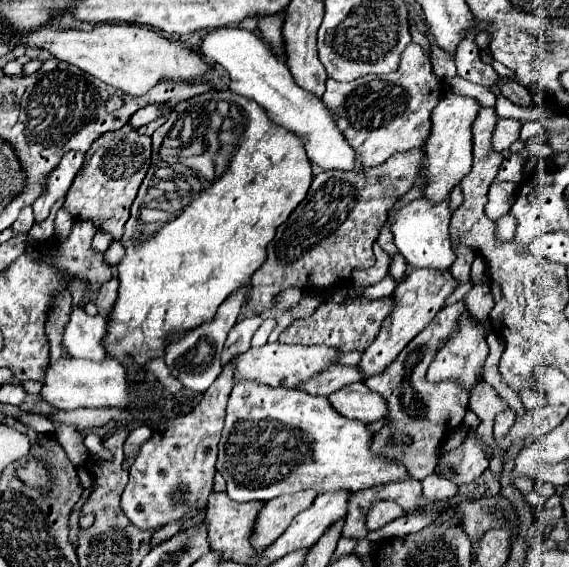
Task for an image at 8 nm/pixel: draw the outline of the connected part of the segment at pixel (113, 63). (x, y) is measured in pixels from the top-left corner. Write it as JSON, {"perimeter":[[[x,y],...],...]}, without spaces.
{"perimeter":[[[53,22],[37,28],[35,32],[23,34],[17,38],[19,46],[47,50],[53,58],[69,62],[79,70],[91,74],[93,78],[121,90],[123,94],[141,96],[149,92],[159,80],[173,78],[173,80],[193,80],[201,76],[209,64],[187,50],[181,42],[167,40],[145,26],[135,24],[111,24],[103,22],[89,32],[73,30],[73,28],[59,28]]]}

